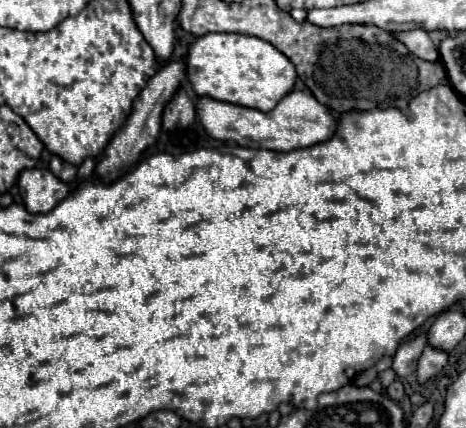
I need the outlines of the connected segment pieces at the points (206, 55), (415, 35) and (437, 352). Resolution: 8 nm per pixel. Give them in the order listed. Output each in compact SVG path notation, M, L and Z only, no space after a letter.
M207 33L189 43L185 73L195 95L259 111L271 111L293 89L297 77L293 63L269 41L237 33Z
M413 29L413 31L405 31L405 33L397 33L397 39L401 43L405 43L411 53L415 53L417 57L421 57L425 61L437 61L439 59L437 47L431 43L427 31L423 31L423 29Z
M427 347L423 351L423 355L421 355L421 359L419 359L419 365L417 365L419 383L425 383L435 373L439 373L447 365L447 359L449 359L447 351L441 351L441 349L435 349L435 347Z

